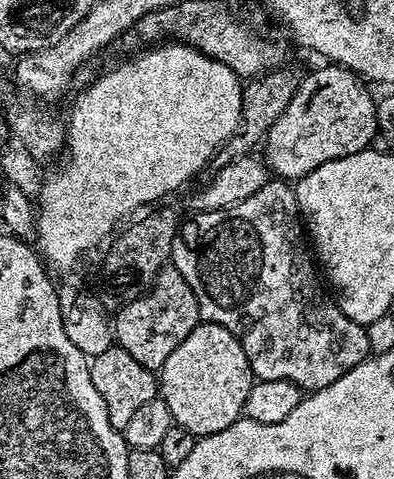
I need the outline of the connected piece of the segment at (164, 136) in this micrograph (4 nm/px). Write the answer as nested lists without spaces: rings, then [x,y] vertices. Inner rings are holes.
[[[162,42],[130,56],[133,56],[130,60],[103,73],[74,102],[73,113],[67,117],[65,161],[42,184],[40,181],[35,196],[38,226],[35,244],[40,255],[57,268],[71,267],[104,236],[112,237],[122,222],[146,206],[161,202],[156,200],[163,199],[168,192],[183,187],[201,167],[208,165],[218,148],[232,138],[240,126],[243,84],[223,62],[180,42]]]

